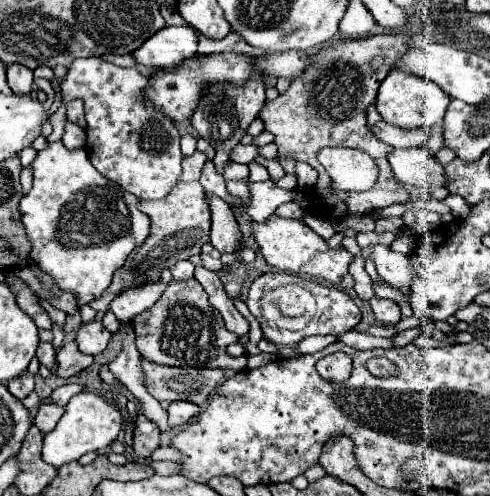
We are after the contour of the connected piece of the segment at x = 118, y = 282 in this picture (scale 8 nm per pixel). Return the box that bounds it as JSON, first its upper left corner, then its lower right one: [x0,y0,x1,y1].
[92,152,210,312]

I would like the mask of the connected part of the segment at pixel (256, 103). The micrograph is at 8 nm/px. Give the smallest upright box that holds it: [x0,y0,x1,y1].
[192,76,266,174]

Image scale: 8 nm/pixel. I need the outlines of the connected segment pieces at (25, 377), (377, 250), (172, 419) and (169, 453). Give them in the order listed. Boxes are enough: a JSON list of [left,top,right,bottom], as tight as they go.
[[8,370,34,400],[372,246,412,288],[168,402,200,428],[150,446,182,462]]

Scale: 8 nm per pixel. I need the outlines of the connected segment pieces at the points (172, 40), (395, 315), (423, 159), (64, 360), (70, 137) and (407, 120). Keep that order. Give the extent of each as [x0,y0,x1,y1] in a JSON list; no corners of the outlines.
[[134,26,196,70],[370,298,402,326],[388,148,444,189],[56,342,92,378],[62,122,86,150],[376,70,450,128]]

